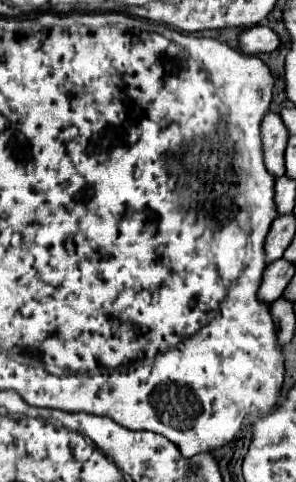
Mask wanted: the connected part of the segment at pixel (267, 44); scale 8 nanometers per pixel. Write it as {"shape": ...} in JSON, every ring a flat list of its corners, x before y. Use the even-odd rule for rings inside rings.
{"shape":[[250,27,244,29,240,35,240,49,248,55,258,55,258,53,272,53,280,47,280,37,268,29,268,27]]}

